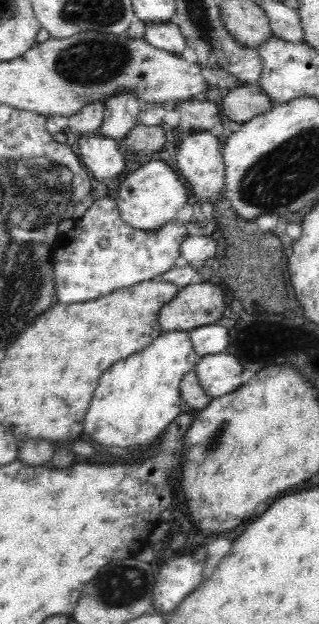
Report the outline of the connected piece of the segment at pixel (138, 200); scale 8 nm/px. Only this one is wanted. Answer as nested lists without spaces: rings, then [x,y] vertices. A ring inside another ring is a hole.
[[[151,160],[133,174],[121,180],[118,193],[114,196],[121,219],[132,229],[141,231],[158,230],[176,218],[179,211],[188,204],[189,192],[179,176],[161,160]]]

